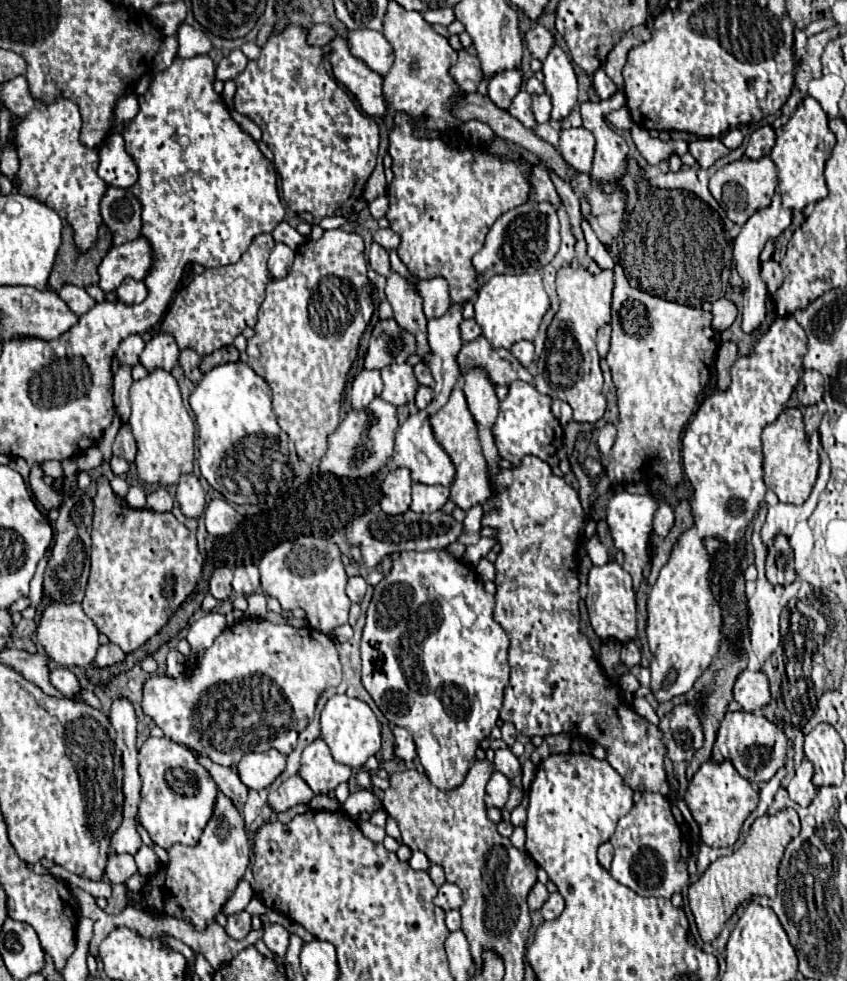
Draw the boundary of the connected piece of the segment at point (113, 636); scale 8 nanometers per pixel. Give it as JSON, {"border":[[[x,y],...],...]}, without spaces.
{"border":[[[99,478],[97,496],[93,498],[95,516],[93,516],[93,552],[91,552],[91,574],[85,588],[83,610],[95,622],[97,630],[103,632],[113,644],[123,652],[133,652],[145,644],[153,634],[157,634],[173,612],[187,600],[195,590],[201,576],[203,558],[197,552],[195,534],[185,528],[171,512],[153,512],[153,510],[135,510],[125,500],[119,500],[107,478]]]}

